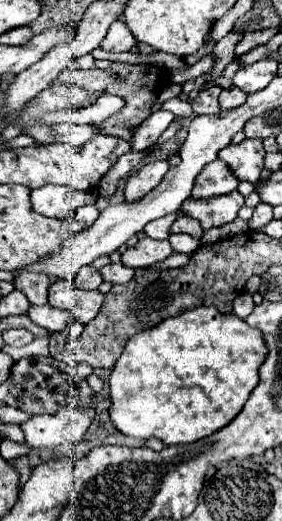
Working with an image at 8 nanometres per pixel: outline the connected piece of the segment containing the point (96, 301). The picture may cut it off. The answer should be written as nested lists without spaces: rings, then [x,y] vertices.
[[[56,280],[48,288],[48,304],[68,310],[82,324],[88,324],[92,318],[96,318],[102,302],[104,294],[100,294],[98,290],[68,288],[68,280]]]

